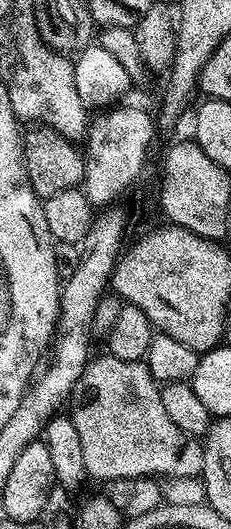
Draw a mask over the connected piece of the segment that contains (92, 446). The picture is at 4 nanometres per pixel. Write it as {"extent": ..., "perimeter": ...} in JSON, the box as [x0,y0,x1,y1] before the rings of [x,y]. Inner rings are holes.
{"extent":[69,352,204,480],"perimeter":[[[110,352],[104,353],[104,358],[94,357],[75,385],[69,412],[81,435],[81,449],[85,455],[88,479],[146,478],[160,476],[159,474],[164,474],[164,479],[167,480],[198,479],[203,473],[204,443],[198,438],[190,438],[185,432],[181,432],[181,428],[177,428],[177,424],[173,424],[169,412],[165,412],[160,383],[149,372],[146,361],[121,360],[114,358]]]}

